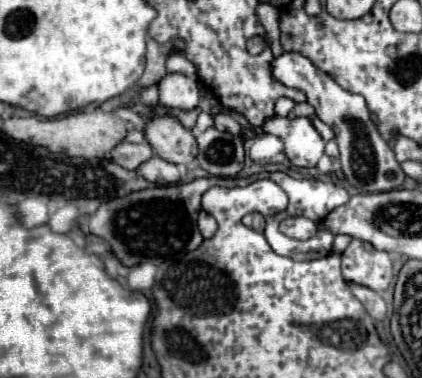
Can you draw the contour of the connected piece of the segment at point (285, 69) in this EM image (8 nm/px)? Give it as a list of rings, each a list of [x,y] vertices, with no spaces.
[[[286,51],[280,57],[274,57],[270,67],[272,67],[272,77],[276,81],[280,81],[286,87],[302,91],[308,97],[308,103],[316,109],[316,115],[328,127],[332,127],[340,149],[342,173],[352,187],[356,187],[360,193],[382,193],[402,187],[406,175],[400,163],[396,161],[394,151],[382,139],[376,125],[372,123],[372,115],[368,113],[364,97],[344,91],[340,85],[336,85],[332,77],[328,77],[328,73],[316,69],[316,65],[312,65],[312,61],[308,61],[308,57],[300,53]]]

